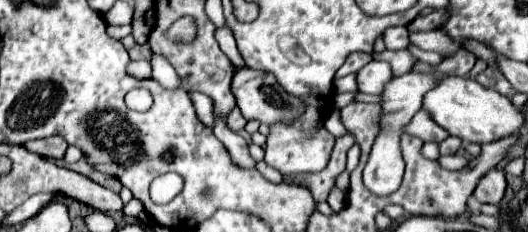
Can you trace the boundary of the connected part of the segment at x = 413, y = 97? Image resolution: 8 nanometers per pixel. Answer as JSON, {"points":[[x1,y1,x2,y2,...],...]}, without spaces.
{"points":[[404,73,400,77,394,77,392,81,388,81,388,85,384,85,384,91,380,95,380,131,378,137,372,145,368,163,364,167,364,185,376,193,376,195,390,195,394,193,404,177,404,159,400,153,400,137,404,133,406,123,420,111,422,99,426,95,426,91,430,91,438,79,442,79,444,75,436,75,436,73]]}

